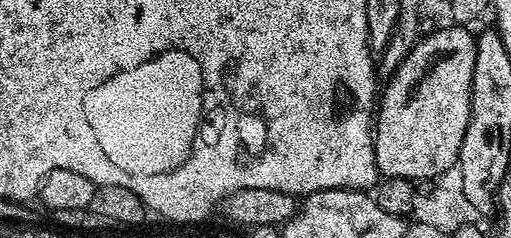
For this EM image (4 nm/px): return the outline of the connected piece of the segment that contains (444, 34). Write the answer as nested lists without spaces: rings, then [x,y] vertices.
[[[439,26],[436,32],[431,32],[428,34],[420,35],[419,39],[416,40],[413,47],[409,50],[409,54],[406,58],[403,59],[401,62],[401,66],[397,66],[397,70],[391,76],[391,79],[386,81],[385,87],[387,88],[384,90],[382,89],[381,97],[378,99],[377,102],[377,115],[374,117],[373,120],[373,135],[375,138],[375,161],[377,162],[377,166],[379,167],[379,175],[380,177],[386,178],[392,176],[393,178],[405,178],[406,180],[414,180],[416,182],[422,182],[422,180],[427,180],[427,182],[434,181],[436,177],[445,174],[447,170],[454,164],[459,163],[459,151],[461,150],[461,142],[465,138],[465,130],[469,126],[469,114],[471,113],[471,87],[473,86],[473,62],[477,60],[477,46],[475,45],[475,38],[476,33],[472,31],[470,27],[467,26],[450,26],[451,28],[441,28],[445,26]]]

